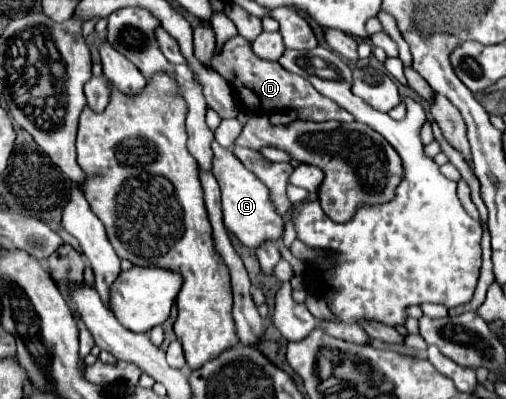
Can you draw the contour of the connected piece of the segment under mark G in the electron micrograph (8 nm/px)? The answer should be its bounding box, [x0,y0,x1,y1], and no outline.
[212,143,284,247]

